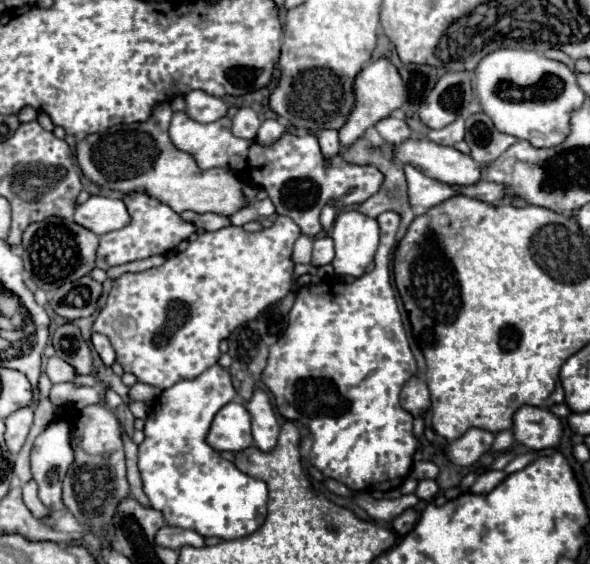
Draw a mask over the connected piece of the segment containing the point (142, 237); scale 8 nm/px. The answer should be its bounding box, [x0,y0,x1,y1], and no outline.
[96,190,196,270]

